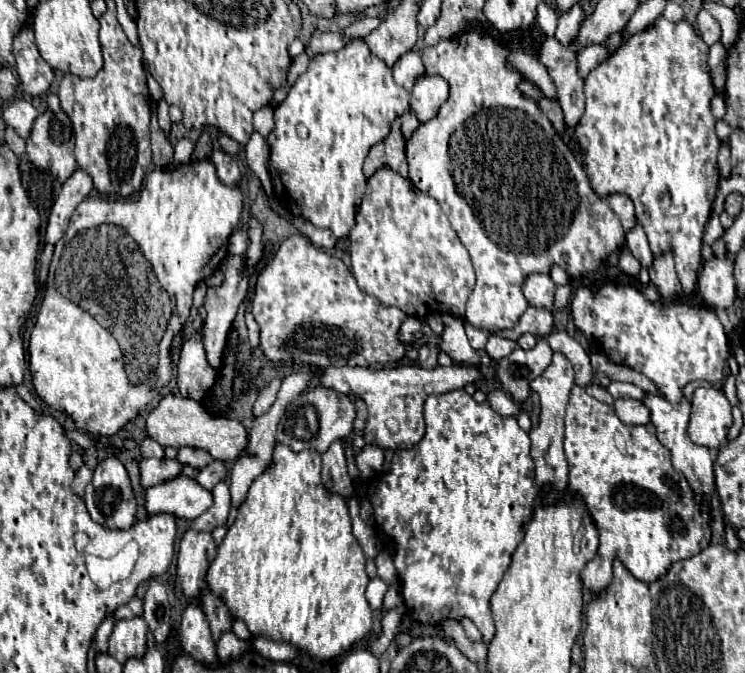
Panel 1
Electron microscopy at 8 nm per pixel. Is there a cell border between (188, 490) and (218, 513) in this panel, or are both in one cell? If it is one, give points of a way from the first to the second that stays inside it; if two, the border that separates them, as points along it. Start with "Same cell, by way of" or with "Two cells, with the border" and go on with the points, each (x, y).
Two cells, with the border (191, 522), (202, 515), (202, 513), (205, 513), (213, 504), (211, 491)

